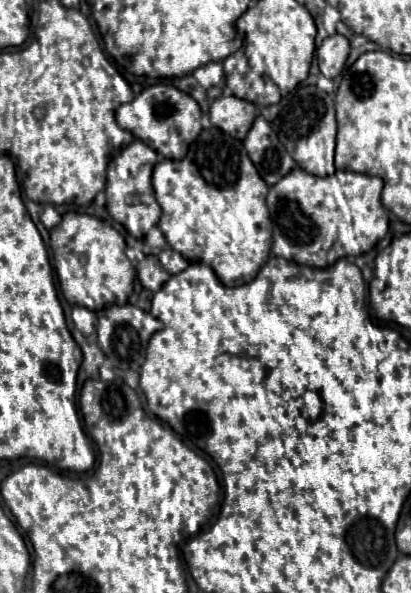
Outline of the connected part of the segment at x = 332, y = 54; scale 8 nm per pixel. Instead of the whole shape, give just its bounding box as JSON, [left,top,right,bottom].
[316,34,350,78]

